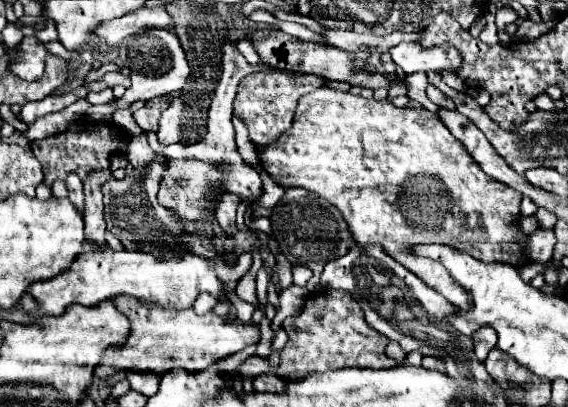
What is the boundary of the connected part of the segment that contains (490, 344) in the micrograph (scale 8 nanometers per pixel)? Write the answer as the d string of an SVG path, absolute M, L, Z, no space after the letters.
M491 327L480 328L473 336L474 352L478 360L484 362L491 349L496 347L497 334Z

